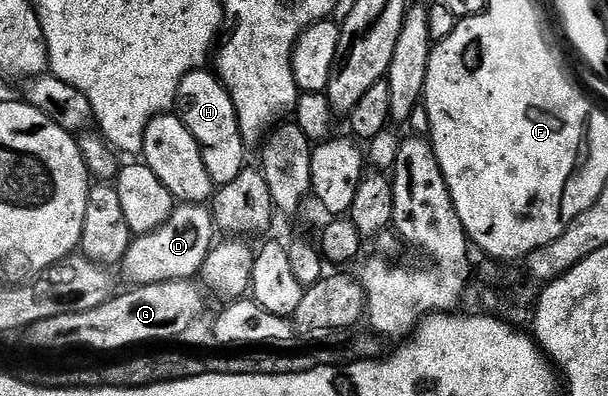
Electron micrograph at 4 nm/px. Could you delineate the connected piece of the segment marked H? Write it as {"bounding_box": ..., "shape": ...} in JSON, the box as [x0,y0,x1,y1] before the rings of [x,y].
{"bounding_box":[177,67,245,186],"shape":[[[196,67],[181,79],[177,98],[177,113],[182,117],[185,127],[197,139],[203,152],[205,167],[214,179],[216,186],[227,185],[241,175],[245,168],[243,154],[245,148],[238,125],[238,115],[233,99],[226,86],[214,72],[206,73],[206,68]]]}

